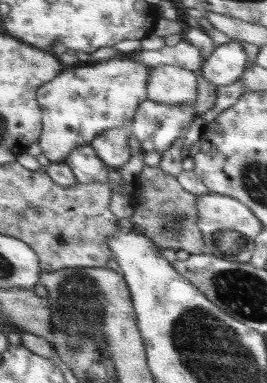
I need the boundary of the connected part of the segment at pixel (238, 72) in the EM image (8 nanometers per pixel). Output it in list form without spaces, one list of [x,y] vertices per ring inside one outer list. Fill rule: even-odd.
[[[231,40],[229,43],[216,45],[200,71],[208,83],[228,85],[240,79],[248,65],[244,47]]]

